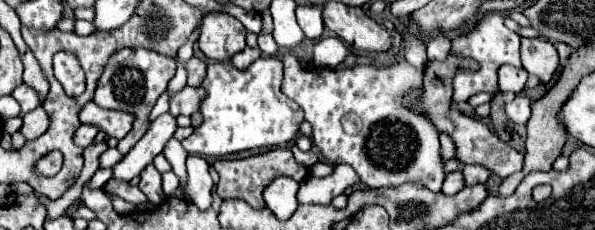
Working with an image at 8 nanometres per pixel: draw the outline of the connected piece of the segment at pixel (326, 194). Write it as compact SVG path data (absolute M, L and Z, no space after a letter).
M337 165L331 175L327 177L309 177L301 183L297 199L299 203L317 203L317 205L329 205L331 199L341 195L347 187L359 185L361 179L351 171L347 173L347 165Z

